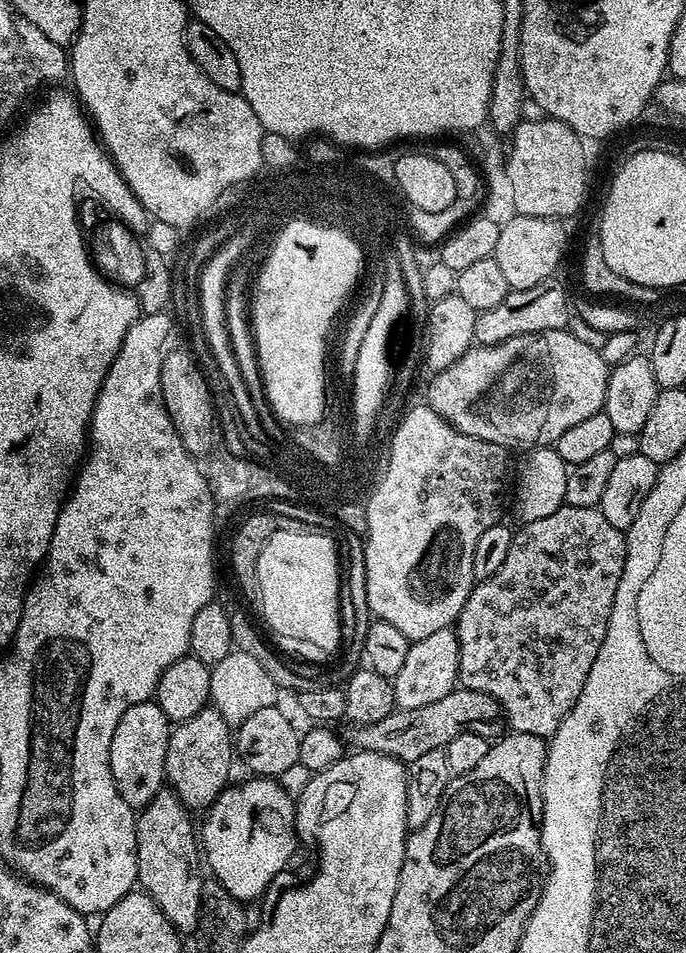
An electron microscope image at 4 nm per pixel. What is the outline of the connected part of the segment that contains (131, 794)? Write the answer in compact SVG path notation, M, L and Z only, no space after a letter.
M152 700L130 706L122 714L118 726L114 730L114 738L110 742L110 770L114 774L114 786L118 786L118 794L122 794L122 802L134 810L142 810L165 787L166 777L166 746L168 745L168 733L170 721L166 714Z

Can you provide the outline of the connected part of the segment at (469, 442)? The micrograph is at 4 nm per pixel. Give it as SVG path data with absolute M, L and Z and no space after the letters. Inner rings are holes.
M427 403L414 404L392 431L388 469L371 489L364 541L364 589L372 615L397 627L409 642L430 638L430 634L443 628L452 628L462 614L462 606L466 606L466 598L470 598L474 587L474 546L478 546L478 538L483 532L502 520L500 491L508 472L509 452L505 445L462 434Z

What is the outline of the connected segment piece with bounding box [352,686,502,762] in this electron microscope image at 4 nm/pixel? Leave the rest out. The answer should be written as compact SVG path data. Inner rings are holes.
M458 686L450 694L446 694L446 698L438 698L438 702L430 702L414 710L397 710L382 718L382 722L357 727L352 740L357 749L371 750L393 756L395 760L411 762L414 758L427 754L429 750L444 748L450 738L458 734L473 732L489 738L499 737L502 732L500 724L502 728L499 702L490 698L490 694Z

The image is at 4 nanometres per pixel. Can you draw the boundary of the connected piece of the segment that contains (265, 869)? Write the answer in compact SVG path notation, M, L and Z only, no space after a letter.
M248 778L245 784L234 784L225 787L220 797L206 809L205 816L208 817L204 820L204 836L202 832L202 856L208 859L208 868L212 871L209 873L233 898L249 902L267 890L268 883L282 872L289 859L294 839L290 822L295 821L296 806L293 797L275 779Z

